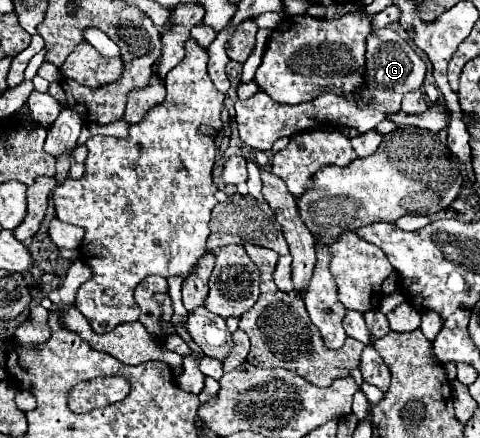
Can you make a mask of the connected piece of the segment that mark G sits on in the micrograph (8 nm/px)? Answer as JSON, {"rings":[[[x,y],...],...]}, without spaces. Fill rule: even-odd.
{"rings":[[[388,27],[376,29],[368,35],[368,49],[366,49],[366,91],[362,93],[366,101],[322,93],[310,103],[280,105],[266,93],[258,91],[250,99],[236,101],[234,105],[240,139],[254,149],[270,151],[276,139],[290,137],[294,133],[308,129],[338,129],[340,125],[350,125],[356,127],[360,133],[366,133],[374,129],[380,121],[388,119],[390,113],[400,111],[402,97],[412,89],[420,89],[424,77],[426,77],[426,63],[416,55],[410,43]]]}

